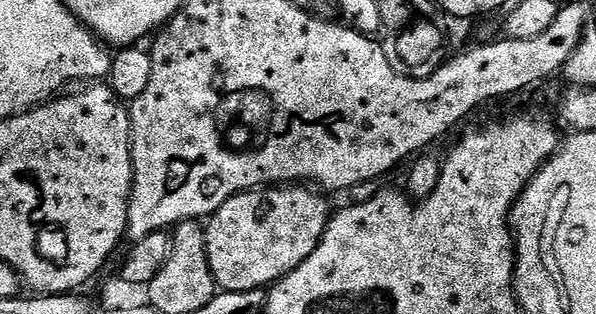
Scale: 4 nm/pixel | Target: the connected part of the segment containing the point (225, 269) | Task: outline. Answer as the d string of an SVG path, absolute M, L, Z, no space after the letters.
M309 187L251 189L216 209L205 225L205 238L218 290L238 293L272 287L315 251L329 225L331 208L320 192L312 191L317 192Z

